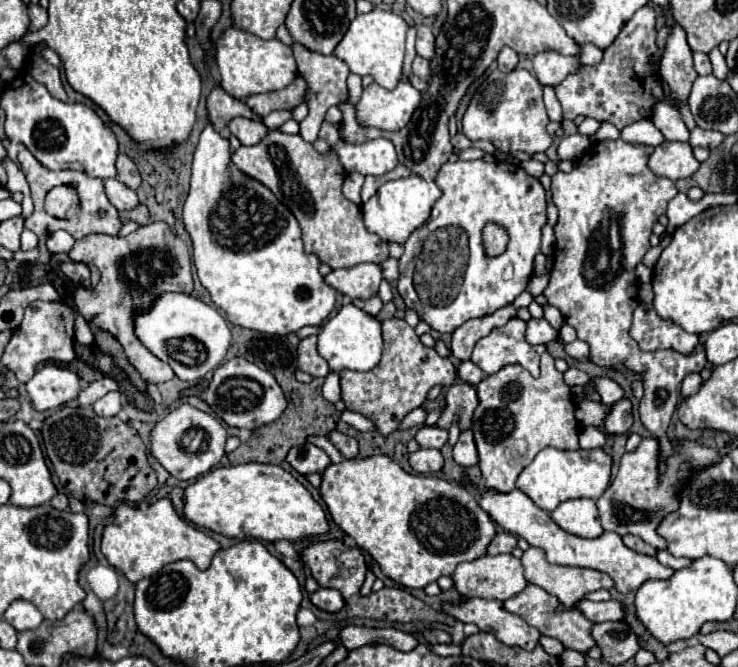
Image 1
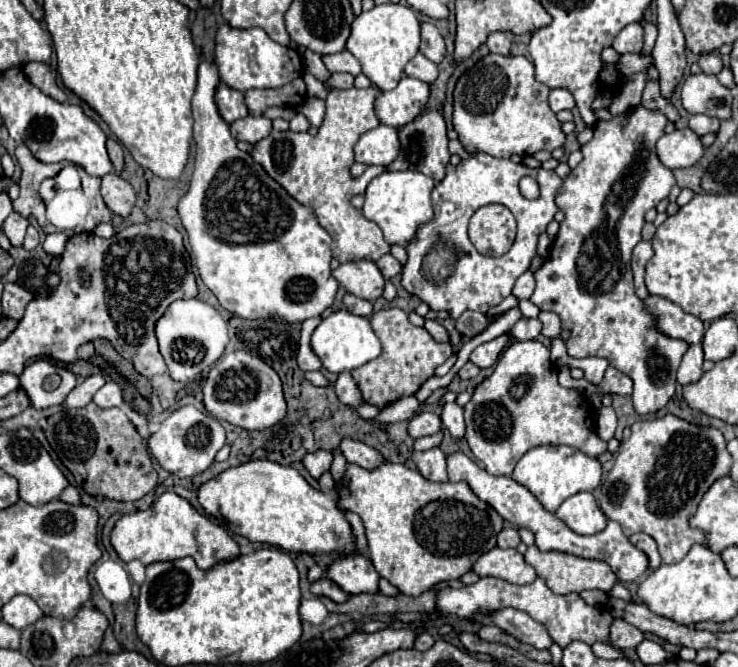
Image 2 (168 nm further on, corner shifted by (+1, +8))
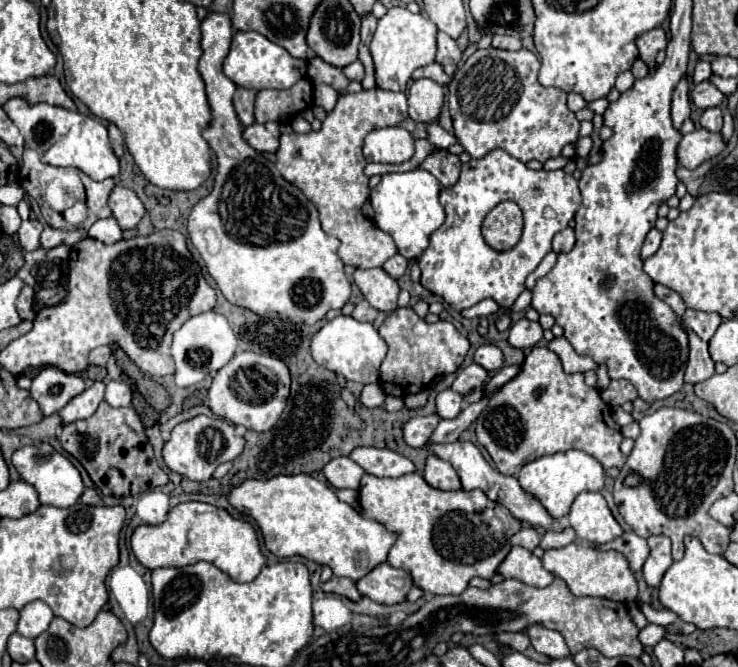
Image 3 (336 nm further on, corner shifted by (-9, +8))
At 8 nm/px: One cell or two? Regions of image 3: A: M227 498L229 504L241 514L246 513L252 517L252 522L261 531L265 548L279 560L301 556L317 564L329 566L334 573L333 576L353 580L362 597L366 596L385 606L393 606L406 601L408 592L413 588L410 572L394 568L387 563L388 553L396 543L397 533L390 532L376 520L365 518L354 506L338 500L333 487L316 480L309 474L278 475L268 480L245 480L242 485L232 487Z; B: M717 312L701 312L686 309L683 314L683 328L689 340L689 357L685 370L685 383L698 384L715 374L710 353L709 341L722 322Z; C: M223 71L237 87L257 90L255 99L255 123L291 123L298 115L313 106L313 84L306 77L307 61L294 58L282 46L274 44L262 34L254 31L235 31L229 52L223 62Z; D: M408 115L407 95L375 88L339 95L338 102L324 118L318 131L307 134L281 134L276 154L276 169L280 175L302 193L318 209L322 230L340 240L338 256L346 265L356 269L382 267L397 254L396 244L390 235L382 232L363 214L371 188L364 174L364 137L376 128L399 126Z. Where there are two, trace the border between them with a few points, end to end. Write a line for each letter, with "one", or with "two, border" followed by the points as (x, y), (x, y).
A: two, border (386, 562), (379, 563), (355, 582)
B: two, border (686, 330), (690, 329), (708, 342)
C: two, border (305, 77), (302, 77), (287, 88), (264, 88), (257, 91)
D: one

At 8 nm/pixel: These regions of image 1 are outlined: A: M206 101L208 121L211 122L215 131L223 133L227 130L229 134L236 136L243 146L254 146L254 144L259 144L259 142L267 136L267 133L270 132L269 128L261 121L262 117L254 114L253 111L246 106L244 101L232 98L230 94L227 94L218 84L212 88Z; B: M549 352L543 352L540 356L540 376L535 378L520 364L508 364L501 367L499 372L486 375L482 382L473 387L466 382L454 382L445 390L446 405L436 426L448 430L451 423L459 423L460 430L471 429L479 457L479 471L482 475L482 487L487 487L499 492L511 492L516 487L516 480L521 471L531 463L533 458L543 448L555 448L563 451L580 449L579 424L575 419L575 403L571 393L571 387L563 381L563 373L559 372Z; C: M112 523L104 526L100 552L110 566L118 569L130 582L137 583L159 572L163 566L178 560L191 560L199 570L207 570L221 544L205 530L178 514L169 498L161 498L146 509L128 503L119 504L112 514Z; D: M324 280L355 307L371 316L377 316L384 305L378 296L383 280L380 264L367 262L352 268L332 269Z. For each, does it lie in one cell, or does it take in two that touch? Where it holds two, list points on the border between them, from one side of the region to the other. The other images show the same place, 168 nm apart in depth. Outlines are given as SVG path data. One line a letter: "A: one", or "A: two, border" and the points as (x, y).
A: two, border (260, 121), (238, 116), (227, 125), (227, 129)
B: two, border (476, 387), (478, 403), (472, 413), (470, 428)
C: one
D: two, border (377, 295), (372, 295), (366, 299), (352, 298), (349, 300)

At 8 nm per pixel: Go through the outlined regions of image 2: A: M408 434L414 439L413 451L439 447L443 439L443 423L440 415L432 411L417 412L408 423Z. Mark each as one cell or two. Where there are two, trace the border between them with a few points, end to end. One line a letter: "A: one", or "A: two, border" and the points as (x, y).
A: two, border (442, 431), (440, 430), (432, 435), (423, 435), (414, 439)

